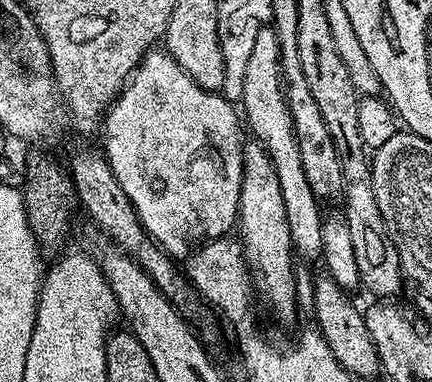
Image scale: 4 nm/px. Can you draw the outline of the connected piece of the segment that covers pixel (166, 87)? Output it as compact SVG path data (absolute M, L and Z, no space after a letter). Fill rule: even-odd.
M155 48L131 74L130 81L100 122L101 149L116 180L120 180L120 188L124 188L140 224L151 240L175 260L185 260L207 242L227 237L235 229L238 220L244 176L244 126L235 103L233 106L220 95L196 84L188 72L176 64L173 56L167 54L165 49Z

